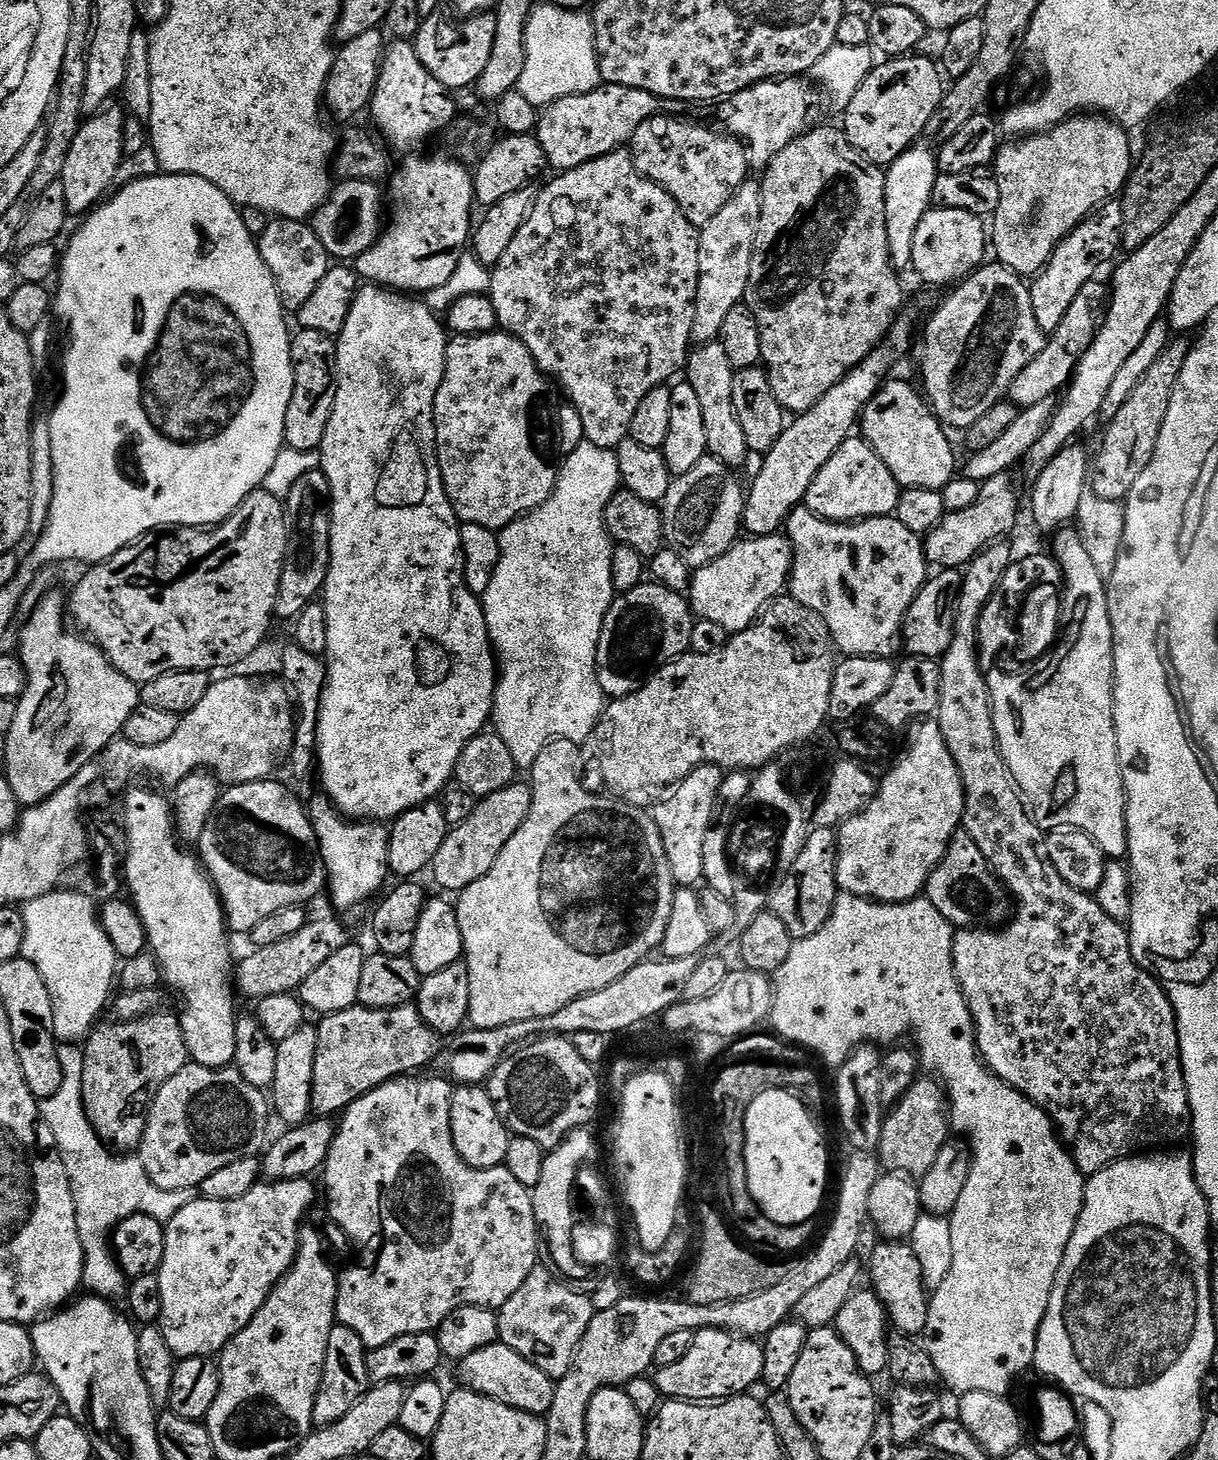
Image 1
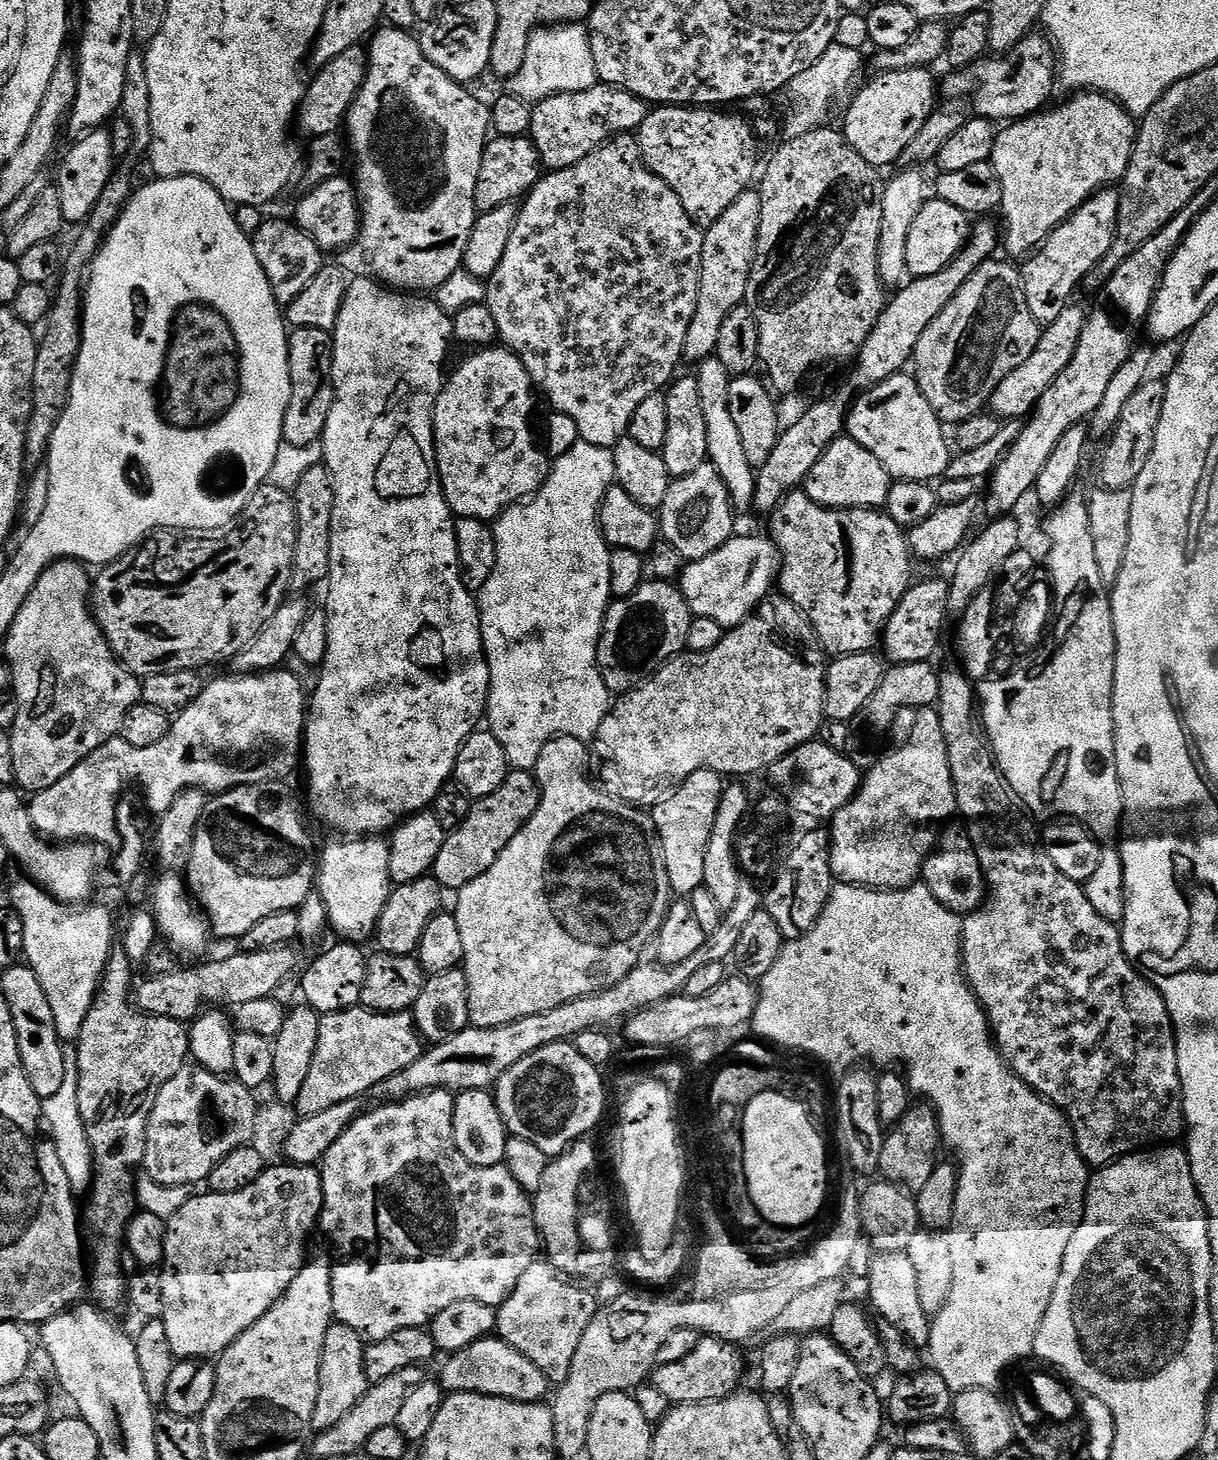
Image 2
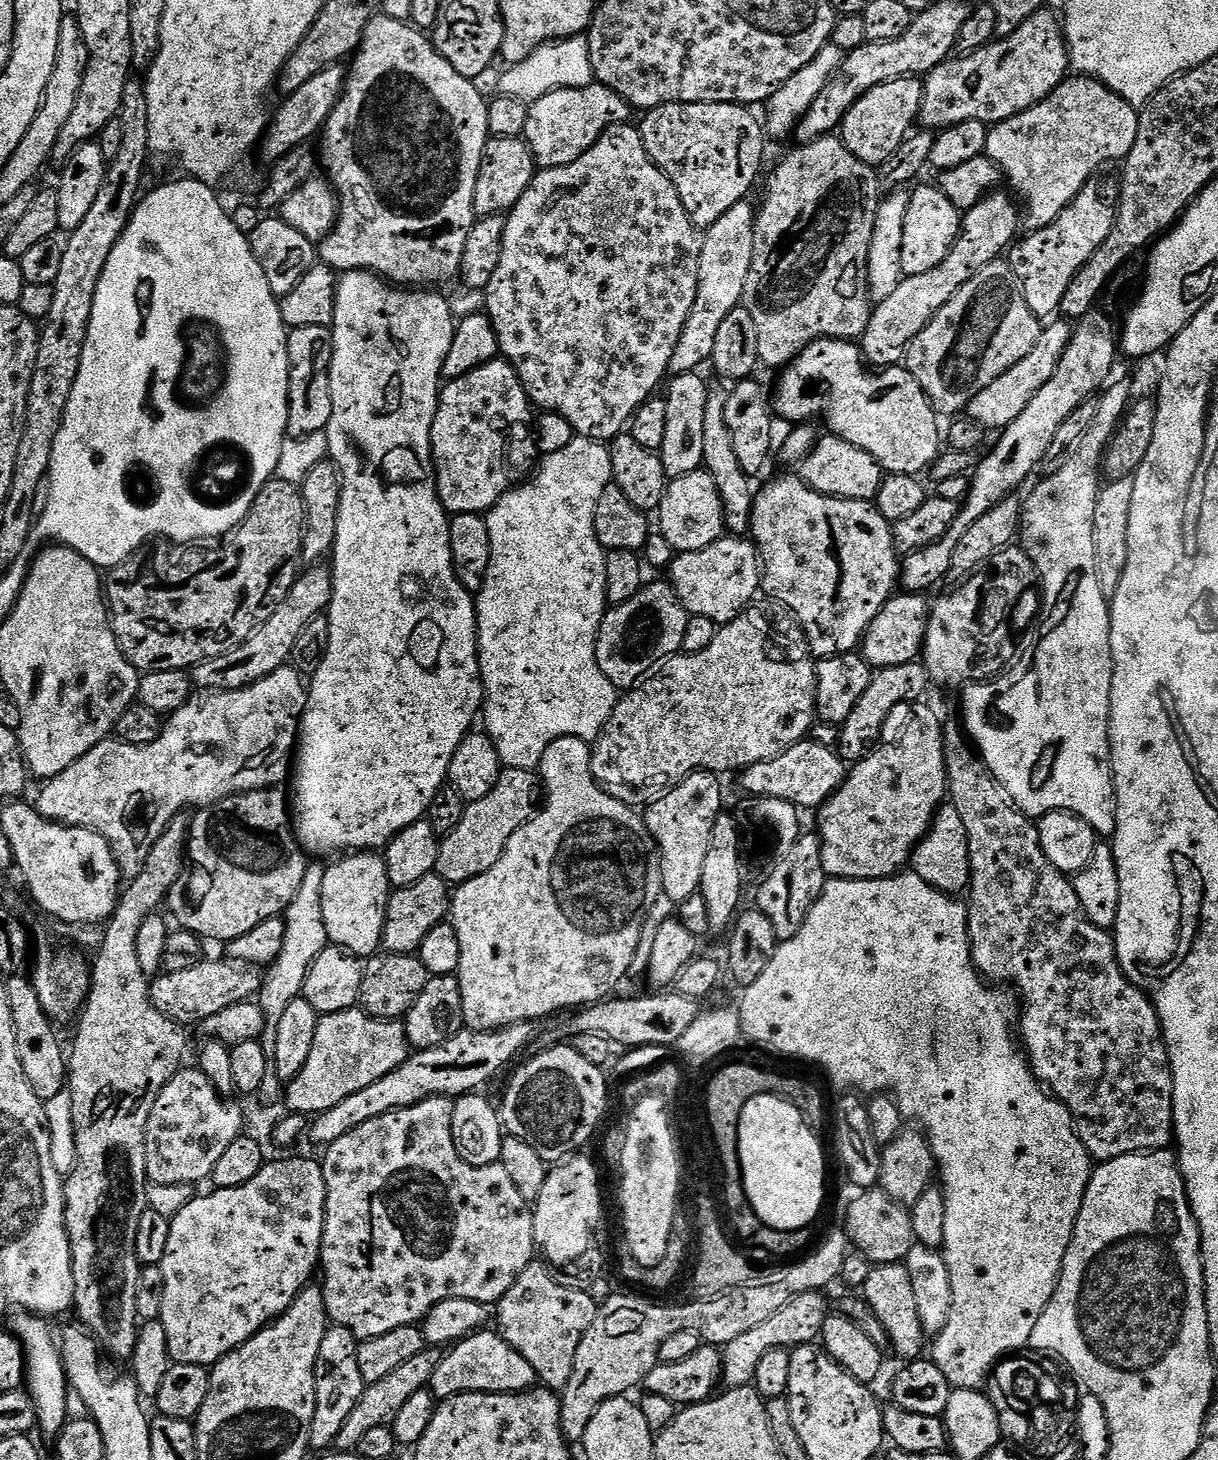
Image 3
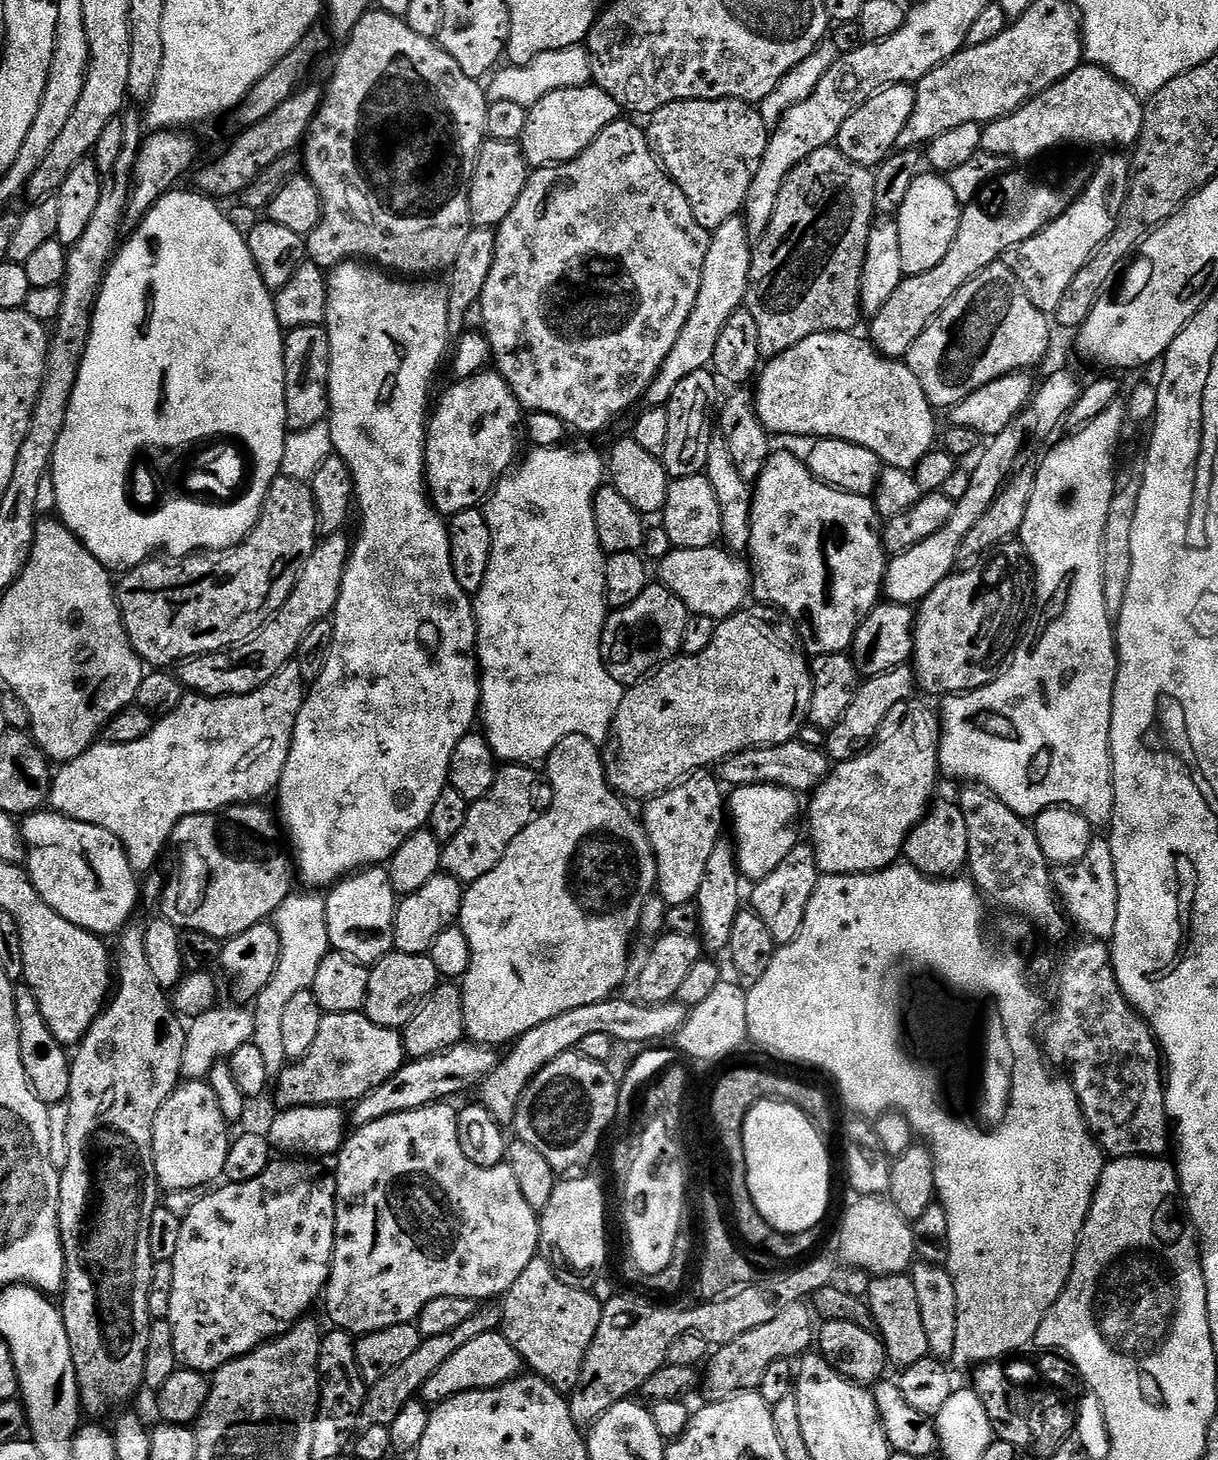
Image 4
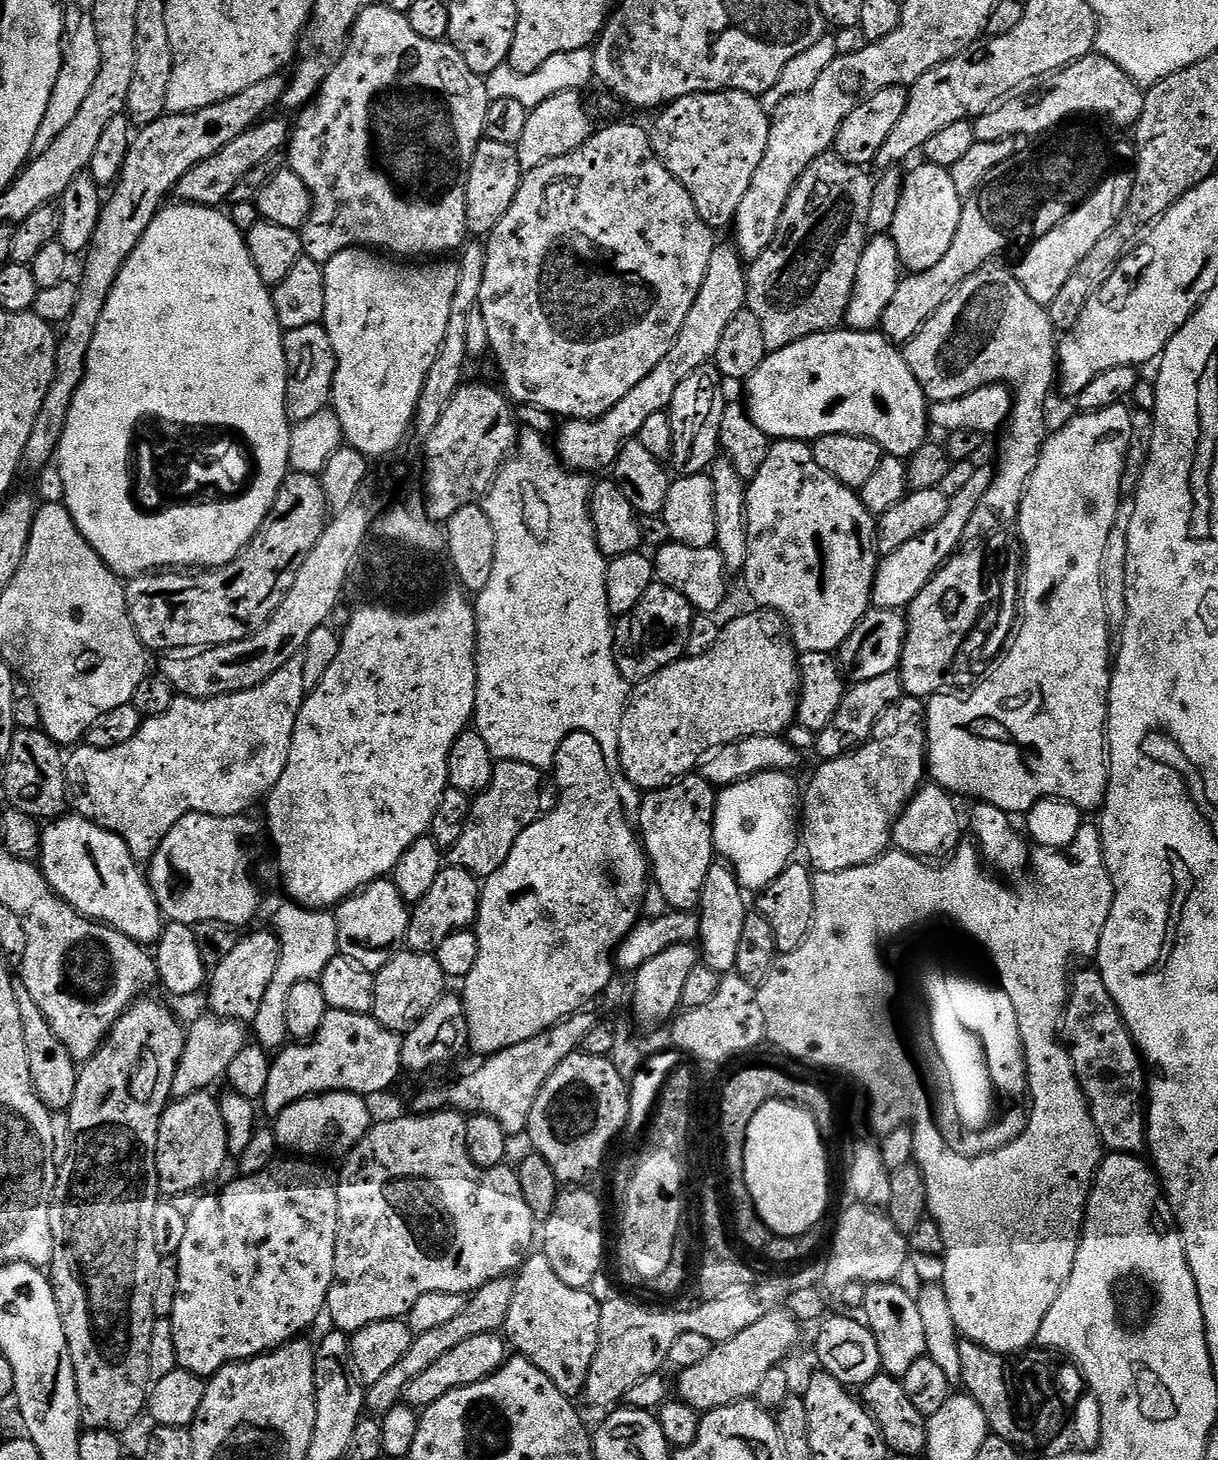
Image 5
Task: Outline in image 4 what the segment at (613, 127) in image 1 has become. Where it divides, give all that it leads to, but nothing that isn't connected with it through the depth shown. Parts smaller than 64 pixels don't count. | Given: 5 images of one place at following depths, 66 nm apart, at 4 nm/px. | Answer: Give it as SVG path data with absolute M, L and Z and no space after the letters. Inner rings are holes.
M591 82L583 88L554 90L554 94L546 94L546 98L528 109L526 126L518 143L529 169L550 168L553 164L565 164L578 158L578 154L582 154L582 150L586 150L610 122L621 119L621 116L618 102Z

